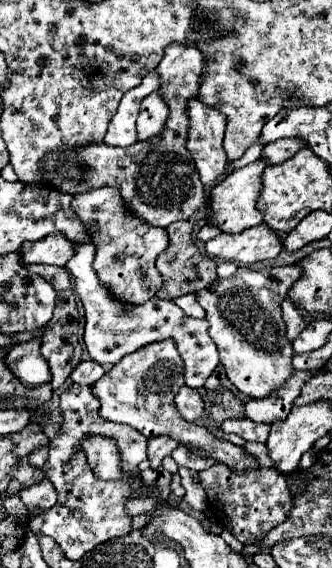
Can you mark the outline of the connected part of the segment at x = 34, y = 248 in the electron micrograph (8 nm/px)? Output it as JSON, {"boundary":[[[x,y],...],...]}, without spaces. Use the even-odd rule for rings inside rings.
{"boundary":[[[53,232],[51,236],[45,236],[43,240],[23,244],[21,252],[23,252],[25,264],[65,266],[71,260],[71,256],[75,254],[75,242],[71,242],[61,232]]]}

